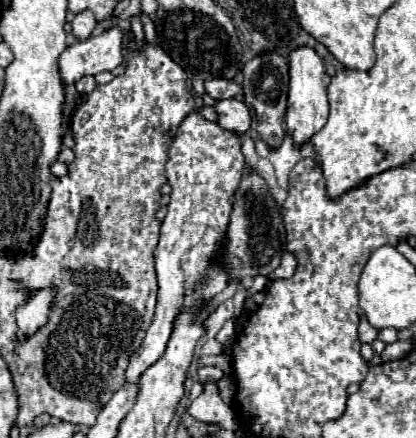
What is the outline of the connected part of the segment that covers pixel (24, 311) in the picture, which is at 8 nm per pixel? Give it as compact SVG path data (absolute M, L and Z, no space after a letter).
M38 290L26 306L16 310L16 322L18 322L18 338L24 340L26 336L34 334L40 326L46 324L48 312L50 312L50 300L54 292L52 290Z

